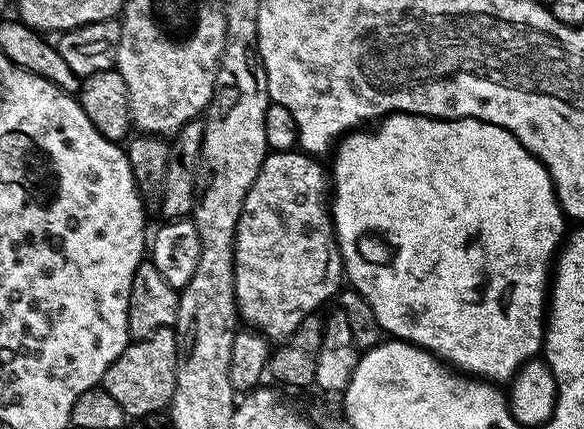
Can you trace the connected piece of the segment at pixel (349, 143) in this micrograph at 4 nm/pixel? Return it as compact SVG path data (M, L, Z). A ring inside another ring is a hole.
M393 112L381 119L373 132L364 132L365 130L356 130L351 134L345 135L339 141L338 147L335 149L336 161L333 162L332 168L330 164L330 180L336 183L336 189L330 192L330 215L334 225L334 235L337 244L340 246L340 258L344 261L344 276L346 277L353 289L363 294L366 302L370 302L370 306L374 310L374 318L378 318L378 326L381 333L390 335L400 342L416 344L420 348L425 348L427 352L434 356L439 356L441 360L447 362L453 369L459 370L464 374L471 374L476 378L483 378L489 382L505 382L511 381L516 372L523 367L525 361L533 359L541 351L544 342L544 330L546 327L546 297L550 292L550 269L554 264L554 257L557 255L558 249L561 247L562 241L566 236L566 228L564 232L564 223L566 217L564 211L560 209L560 203L556 200L556 190L551 178L548 177L548 171L544 168L544 163L533 156L532 153L526 151L520 145L518 138L514 134L510 134L502 126L491 124L485 120L441 120L434 116L412 116L409 112Z

